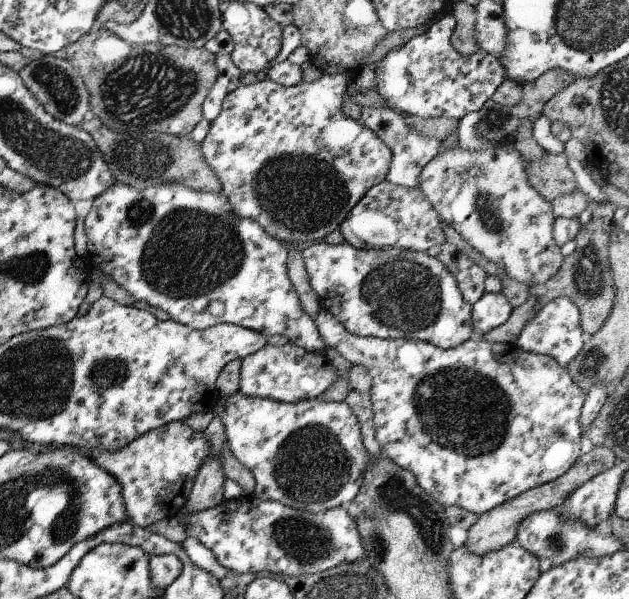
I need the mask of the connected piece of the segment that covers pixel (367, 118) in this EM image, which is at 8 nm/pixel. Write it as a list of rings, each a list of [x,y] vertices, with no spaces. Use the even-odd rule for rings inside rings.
[[[362,107],[361,118],[358,122],[367,126],[382,139],[386,146],[390,147],[392,158],[391,166],[387,172],[387,180],[407,187],[416,188],[419,183],[419,174],[427,162],[430,162],[440,152],[440,141],[430,137],[422,136],[413,131],[405,122],[405,116],[399,114],[389,107],[374,108]]]

